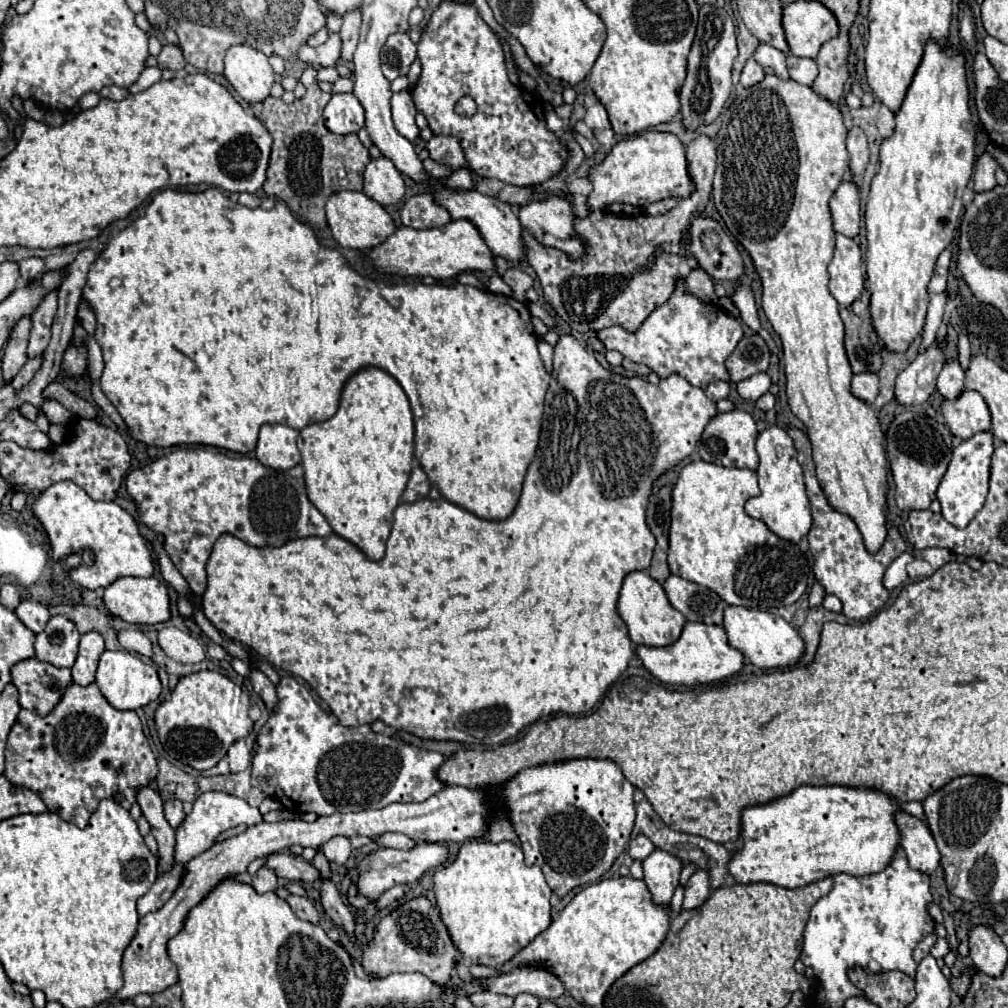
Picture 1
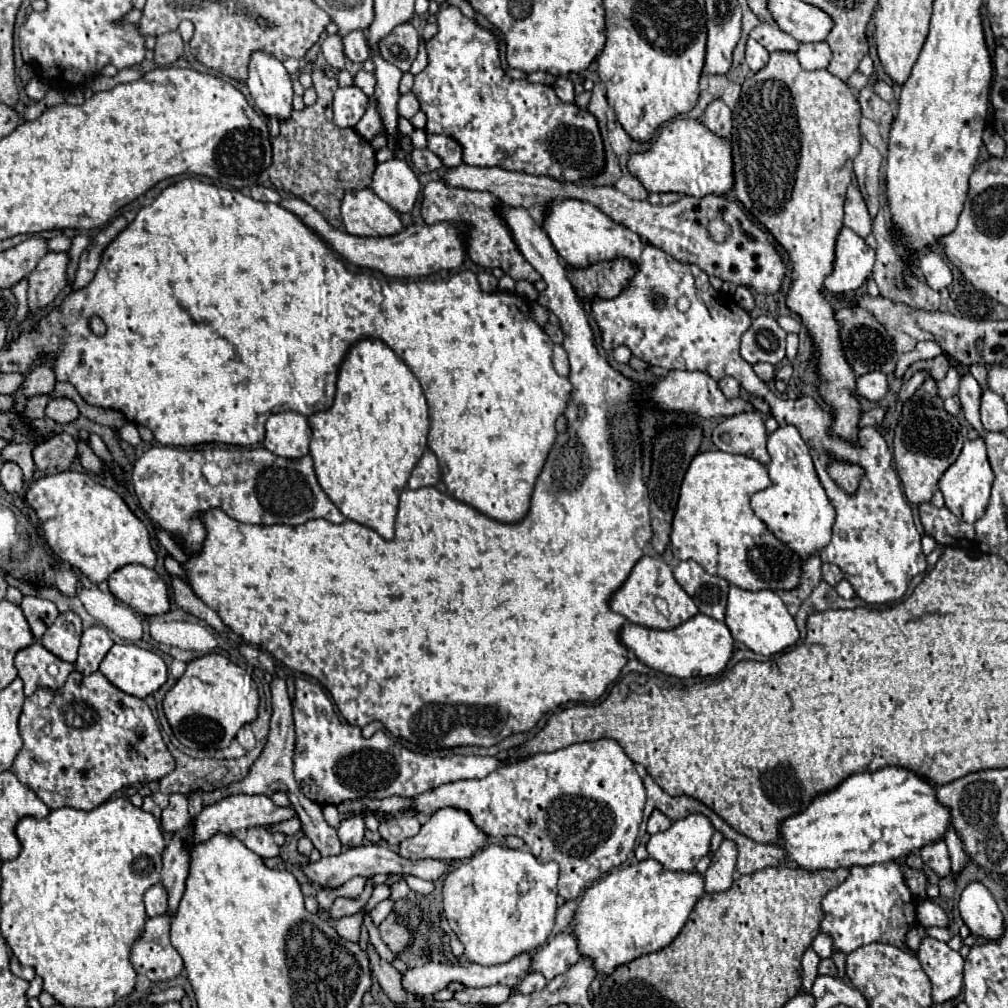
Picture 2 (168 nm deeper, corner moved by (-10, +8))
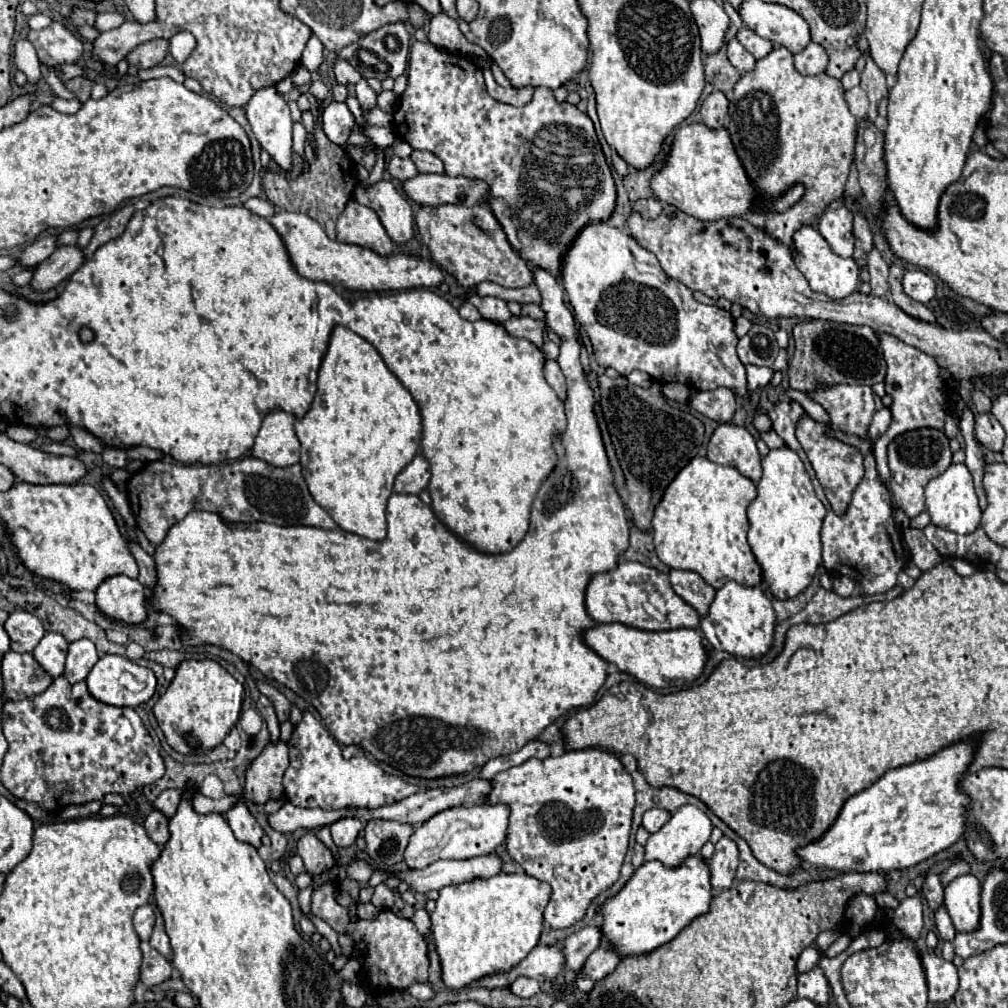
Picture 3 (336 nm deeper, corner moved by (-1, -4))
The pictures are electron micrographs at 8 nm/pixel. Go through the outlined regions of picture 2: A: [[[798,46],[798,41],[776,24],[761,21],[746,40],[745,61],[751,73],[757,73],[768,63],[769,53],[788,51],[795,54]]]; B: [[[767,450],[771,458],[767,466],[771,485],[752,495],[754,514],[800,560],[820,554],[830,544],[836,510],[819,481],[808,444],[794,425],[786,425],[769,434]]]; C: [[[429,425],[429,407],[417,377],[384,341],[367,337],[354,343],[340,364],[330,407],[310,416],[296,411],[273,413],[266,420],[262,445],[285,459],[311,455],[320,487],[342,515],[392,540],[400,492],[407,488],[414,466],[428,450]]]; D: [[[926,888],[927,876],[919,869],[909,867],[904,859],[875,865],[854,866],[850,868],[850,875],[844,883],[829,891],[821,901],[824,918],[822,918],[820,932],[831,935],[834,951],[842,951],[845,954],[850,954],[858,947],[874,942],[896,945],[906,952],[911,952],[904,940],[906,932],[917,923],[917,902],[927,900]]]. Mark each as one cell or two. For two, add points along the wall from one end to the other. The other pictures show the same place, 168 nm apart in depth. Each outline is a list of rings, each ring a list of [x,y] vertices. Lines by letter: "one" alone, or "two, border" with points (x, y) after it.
A: two, border (749, 36), (757, 40), (769, 52)
B: one
C: two, border (307, 416), (306, 419), (310, 430), (309, 453)
D: two, border (900, 861), (899, 865), (905, 885), (917, 901)

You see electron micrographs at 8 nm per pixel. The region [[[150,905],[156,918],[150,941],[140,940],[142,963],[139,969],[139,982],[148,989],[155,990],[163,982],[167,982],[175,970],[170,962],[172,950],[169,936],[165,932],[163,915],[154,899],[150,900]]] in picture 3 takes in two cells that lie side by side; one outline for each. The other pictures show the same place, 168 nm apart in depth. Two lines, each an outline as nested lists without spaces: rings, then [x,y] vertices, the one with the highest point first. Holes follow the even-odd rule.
[[[154,899],[150,900],[150,905],[153,907],[155,918],[155,923],[153,927],[153,932],[150,938],[150,945],[157,949],[163,957],[171,960],[172,950],[170,947],[169,936],[165,932],[165,924],[163,922],[163,915],[157,906],[157,902]]]
[[[140,940],[142,963],[139,969],[139,982],[148,989],[157,989],[158,986],[167,982],[173,973],[174,966],[170,960],[163,957],[157,949],[152,947],[149,941]]]

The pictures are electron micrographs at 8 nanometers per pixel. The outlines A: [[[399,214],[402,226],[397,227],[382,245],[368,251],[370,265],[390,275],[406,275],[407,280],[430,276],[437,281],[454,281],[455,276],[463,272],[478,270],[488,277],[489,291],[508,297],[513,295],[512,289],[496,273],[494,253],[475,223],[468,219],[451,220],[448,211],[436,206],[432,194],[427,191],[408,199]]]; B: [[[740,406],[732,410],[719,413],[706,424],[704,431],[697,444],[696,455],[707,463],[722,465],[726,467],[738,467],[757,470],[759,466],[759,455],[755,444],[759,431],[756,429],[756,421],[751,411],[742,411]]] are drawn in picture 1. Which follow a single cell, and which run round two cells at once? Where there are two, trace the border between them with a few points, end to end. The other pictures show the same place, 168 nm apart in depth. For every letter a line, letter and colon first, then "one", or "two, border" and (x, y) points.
A: two, border (451, 220), (440, 226), (423, 229), (402, 226)
B: one

